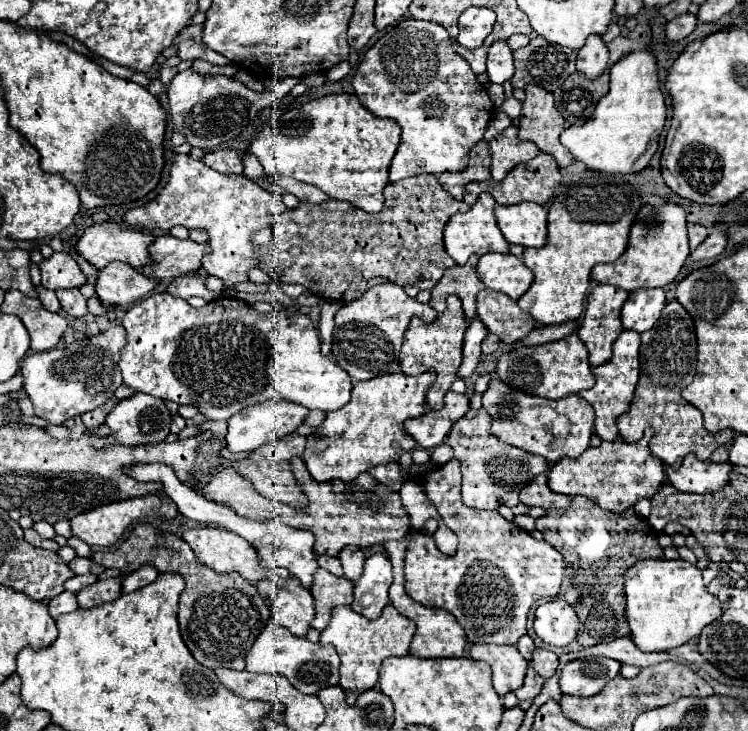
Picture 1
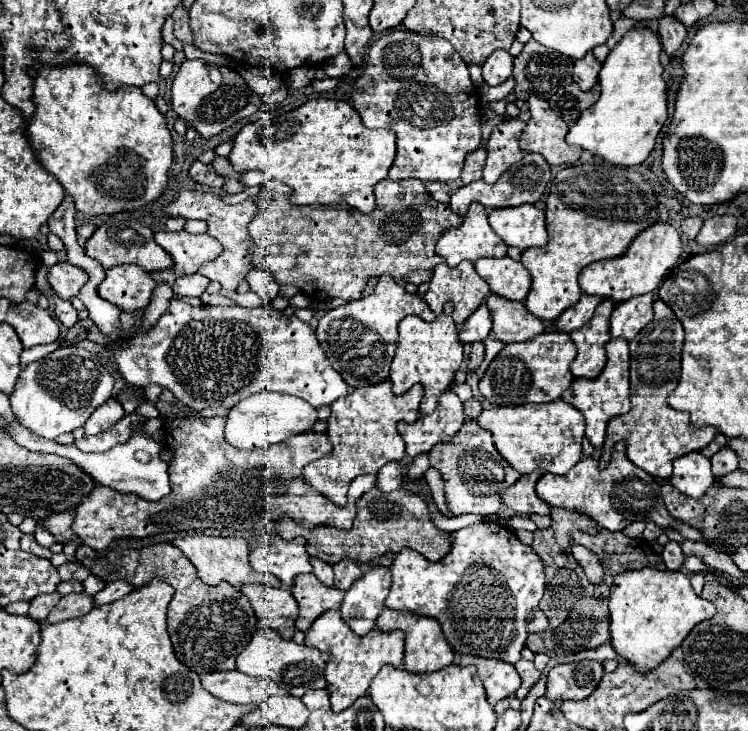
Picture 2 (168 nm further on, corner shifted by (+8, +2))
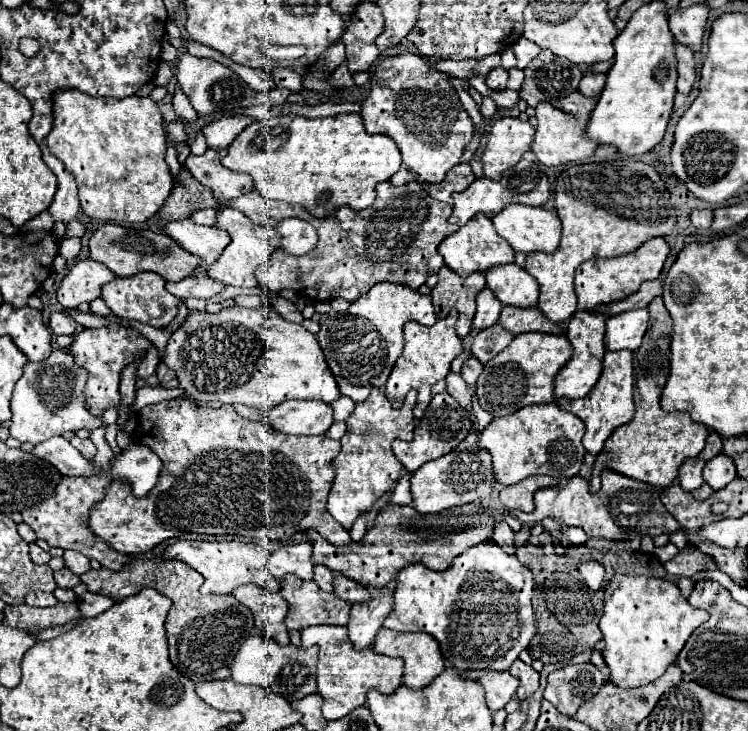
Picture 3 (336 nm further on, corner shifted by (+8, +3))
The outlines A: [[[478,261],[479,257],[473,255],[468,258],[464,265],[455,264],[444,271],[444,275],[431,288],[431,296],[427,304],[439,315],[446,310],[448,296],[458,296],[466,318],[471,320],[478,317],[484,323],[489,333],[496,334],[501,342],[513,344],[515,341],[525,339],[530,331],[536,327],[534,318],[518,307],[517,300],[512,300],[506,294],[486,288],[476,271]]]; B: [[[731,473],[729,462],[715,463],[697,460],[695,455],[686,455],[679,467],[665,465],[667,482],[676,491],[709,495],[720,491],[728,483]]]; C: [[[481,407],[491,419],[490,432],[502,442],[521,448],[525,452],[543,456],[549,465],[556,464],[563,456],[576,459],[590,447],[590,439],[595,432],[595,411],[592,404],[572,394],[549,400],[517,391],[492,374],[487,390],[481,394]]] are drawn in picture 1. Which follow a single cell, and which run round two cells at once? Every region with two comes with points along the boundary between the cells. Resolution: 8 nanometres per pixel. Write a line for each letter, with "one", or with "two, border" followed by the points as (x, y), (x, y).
A: two, border (485, 289), (476, 296), (475, 313), (477, 316)
B: one
C: one

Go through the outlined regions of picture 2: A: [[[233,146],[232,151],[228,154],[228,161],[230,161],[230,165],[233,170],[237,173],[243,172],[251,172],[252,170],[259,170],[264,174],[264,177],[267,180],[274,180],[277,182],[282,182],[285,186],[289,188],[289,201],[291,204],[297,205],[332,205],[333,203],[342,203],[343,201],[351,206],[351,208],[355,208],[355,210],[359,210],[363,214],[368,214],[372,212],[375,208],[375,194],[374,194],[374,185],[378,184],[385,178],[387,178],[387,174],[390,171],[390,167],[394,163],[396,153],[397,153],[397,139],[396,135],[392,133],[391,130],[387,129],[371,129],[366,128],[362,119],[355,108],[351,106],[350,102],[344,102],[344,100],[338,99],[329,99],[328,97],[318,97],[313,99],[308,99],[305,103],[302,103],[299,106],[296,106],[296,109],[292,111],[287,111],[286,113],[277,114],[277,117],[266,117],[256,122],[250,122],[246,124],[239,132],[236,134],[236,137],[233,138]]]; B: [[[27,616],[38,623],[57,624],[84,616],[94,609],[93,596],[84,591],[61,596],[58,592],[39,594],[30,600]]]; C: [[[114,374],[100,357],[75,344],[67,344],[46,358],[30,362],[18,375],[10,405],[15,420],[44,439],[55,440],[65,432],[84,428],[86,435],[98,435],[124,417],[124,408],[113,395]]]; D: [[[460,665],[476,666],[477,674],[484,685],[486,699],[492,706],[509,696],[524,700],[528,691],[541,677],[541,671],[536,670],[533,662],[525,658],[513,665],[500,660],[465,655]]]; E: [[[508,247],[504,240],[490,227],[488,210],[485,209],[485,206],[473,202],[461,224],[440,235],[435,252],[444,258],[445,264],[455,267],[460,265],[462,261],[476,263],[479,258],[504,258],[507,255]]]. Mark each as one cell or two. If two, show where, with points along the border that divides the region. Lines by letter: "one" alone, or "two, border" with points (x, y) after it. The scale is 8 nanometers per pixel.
A: one
B: two, border (60, 597), (45, 617), (45, 622)
C: two, border (113, 396), (102, 403), (87, 418), (83, 427)
D: two, border (514, 665), (513, 667), (520, 679), (520, 684), (514, 692), (515, 695)
E: one

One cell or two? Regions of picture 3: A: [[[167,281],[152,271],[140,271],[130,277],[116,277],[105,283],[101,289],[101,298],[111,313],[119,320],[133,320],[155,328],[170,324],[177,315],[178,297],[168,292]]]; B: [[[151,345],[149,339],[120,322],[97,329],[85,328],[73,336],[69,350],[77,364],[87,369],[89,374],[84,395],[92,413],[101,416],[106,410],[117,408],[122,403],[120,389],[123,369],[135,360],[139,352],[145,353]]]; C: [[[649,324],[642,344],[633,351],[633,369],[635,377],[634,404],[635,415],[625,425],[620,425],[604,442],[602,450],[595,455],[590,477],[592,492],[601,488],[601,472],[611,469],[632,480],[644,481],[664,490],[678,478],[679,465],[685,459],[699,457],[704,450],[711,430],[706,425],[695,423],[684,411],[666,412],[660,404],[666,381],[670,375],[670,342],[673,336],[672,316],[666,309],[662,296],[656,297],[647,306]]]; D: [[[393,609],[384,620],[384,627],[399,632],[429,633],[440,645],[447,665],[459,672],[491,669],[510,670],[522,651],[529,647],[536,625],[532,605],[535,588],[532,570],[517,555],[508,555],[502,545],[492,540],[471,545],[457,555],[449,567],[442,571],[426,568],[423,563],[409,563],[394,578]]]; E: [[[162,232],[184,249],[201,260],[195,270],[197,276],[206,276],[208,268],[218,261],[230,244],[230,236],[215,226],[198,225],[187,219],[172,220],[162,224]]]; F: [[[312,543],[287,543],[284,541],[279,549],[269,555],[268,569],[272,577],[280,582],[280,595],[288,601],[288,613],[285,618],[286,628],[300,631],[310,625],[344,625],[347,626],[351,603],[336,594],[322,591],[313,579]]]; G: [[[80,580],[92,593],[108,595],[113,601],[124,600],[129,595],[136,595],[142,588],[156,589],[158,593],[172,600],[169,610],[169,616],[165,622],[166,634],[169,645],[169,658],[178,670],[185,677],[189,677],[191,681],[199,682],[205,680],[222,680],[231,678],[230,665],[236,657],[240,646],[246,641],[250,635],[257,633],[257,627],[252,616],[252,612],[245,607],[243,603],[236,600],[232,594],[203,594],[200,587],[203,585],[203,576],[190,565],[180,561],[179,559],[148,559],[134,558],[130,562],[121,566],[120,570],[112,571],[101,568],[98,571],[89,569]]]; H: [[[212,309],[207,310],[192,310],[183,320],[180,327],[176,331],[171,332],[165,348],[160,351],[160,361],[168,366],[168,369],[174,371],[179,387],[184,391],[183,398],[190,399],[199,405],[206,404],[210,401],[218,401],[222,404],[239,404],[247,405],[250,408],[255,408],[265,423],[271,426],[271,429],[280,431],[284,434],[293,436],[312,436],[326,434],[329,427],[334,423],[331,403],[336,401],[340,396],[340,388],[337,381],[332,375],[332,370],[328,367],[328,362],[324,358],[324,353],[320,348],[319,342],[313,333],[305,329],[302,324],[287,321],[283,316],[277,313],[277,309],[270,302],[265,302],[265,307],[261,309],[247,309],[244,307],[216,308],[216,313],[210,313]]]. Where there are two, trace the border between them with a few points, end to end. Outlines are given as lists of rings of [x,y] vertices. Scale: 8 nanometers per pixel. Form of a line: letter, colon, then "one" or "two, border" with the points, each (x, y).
A: one
B: one
C: one
D: one
E: one
F: two, border (312, 579), (304, 579), (296, 574), (288, 573), (280, 582)
G: one
H: two, border (329, 404), (314, 399), (287, 399), (267, 409), (256, 409)

